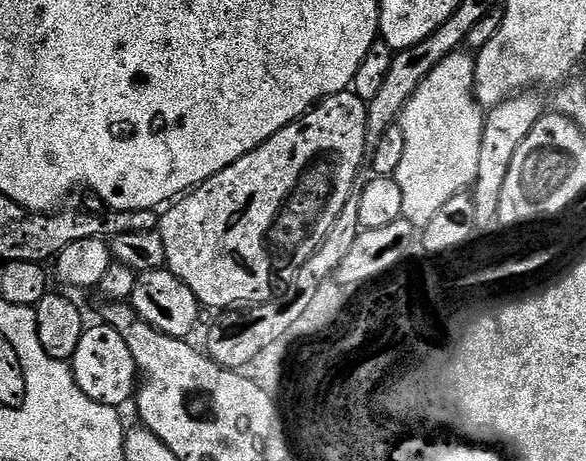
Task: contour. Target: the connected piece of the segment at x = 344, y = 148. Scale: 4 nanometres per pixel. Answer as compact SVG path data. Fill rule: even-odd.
M346 92L344 94L332 94L330 98L321 99L303 117L295 119L294 122L289 123L279 132L275 132L275 136L271 136L266 142L259 144L259 148L247 152L247 156L235 160L235 164L223 168L223 172L211 176L202 186L178 197L164 211L166 214L161 218L159 233L163 240L165 266L176 278L183 280L183 284L187 284L187 288L191 288L191 292L195 292L197 301L202 307L208 308L210 306L211 309L217 310L216 312L225 312L230 308L245 308L250 304L268 303L274 297L273 277L276 276L277 270L285 270L288 266L293 268L305 262L325 243L325 238L331 232L331 224L335 224L339 212L343 212L343 204L347 204L347 196L351 196L351 184L355 184L359 168L366 161L366 140L367 104L357 94Z

